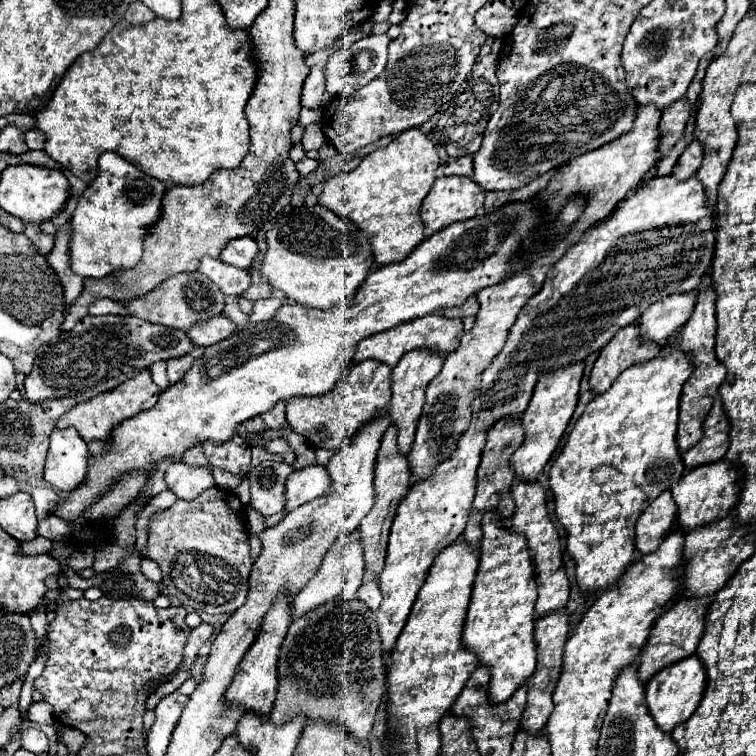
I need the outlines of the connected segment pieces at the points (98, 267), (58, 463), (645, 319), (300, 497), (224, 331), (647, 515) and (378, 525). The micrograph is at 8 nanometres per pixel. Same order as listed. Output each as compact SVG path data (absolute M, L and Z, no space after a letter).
M117 153L99 157L99 173L77 201L71 225L69 263L81 277L101 279L115 269L135 267L143 251L143 235L159 217L159 201L165 183L139 171Z
M55 429L49 439L45 481L59 491L71 493L87 479L89 447L75 429Z
M695 291L671 295L655 301L639 317L637 327L641 329L641 341L655 341L659 347L667 343L671 333L675 333L693 313Z
M311 465L291 473L285 483L285 511L293 511L313 499L329 493L329 475L325 467Z
M217 315L213 319L195 323L187 331L187 337L191 339L191 343L195 347L209 347L209 345L215 345L215 343L227 339L233 333L235 333L235 325L231 325L231 321L227 321L227 317Z
M663 491L655 501L649 503L649 507L637 519L635 547L641 553L651 553L653 549L657 549L663 543L665 535L671 531L673 521L675 521L675 501L669 491Z
M389 425L383 433L381 447L377 451L377 461L375 461L375 505L371 513L361 521L359 535L361 535L361 545L363 545L363 557L365 557L365 581L379 581L379 575L385 565L385 551L387 551L387 537L391 529L391 521L395 517L395 509L399 501L405 497L409 485L411 485L411 475L409 475L409 463L405 457L399 457L399 451L395 449L395 427Z

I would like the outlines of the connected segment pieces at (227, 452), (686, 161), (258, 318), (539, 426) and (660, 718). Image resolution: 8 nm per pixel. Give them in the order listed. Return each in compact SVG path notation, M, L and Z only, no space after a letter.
M235 435L225 443L203 443L203 453L209 459L211 467L219 467L227 473L245 477L251 463L251 447L245 443L243 437Z
M697 141L689 143L687 149L685 149L685 151L681 153L681 157L677 159L671 175L673 175L677 181L685 181L685 179L693 177L695 171L699 169L699 165L701 165L701 157L703 157L701 145L699 145Z
M259 299L259 301L255 301L255 307L253 307L249 319L251 319L253 323L269 321L281 305L283 305L281 299Z
M575 363L575 365L569 365L567 369L561 369L559 373L549 373L547 377L539 377L539 385L535 385L531 405L527 407L527 413L523 413L523 417L519 419L521 427L525 429L525 441L511 457L511 469L515 471L515 479L535 481L539 471L551 459L573 415L573 409L577 405L577 393L579 393L583 367L585 367L583 363Z
M691 655L689 659L683 659L675 665L669 665L663 671L659 671L657 675L653 675L645 685L645 697L647 697L649 715L653 717L657 727L661 731L669 733L669 731L673 731L673 727L687 721L687 717L691 717L691 713L695 711L695 707L699 705L699 701L703 697L703 685L705 685L703 665L699 665L699 659L695 655Z

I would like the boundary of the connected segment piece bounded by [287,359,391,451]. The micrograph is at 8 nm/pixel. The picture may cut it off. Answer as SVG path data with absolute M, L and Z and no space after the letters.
M361 361L353 365L327 395L293 397L287 401L287 423L301 433L313 447L339 451L345 441L353 439L367 423L381 417L391 401L391 367L381 361Z

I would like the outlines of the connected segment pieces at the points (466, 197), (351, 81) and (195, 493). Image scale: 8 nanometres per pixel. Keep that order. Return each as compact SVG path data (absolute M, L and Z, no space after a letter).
M437 177L421 205L421 221L435 233L455 221L477 215L485 201L485 191L471 177Z
M371 35L365 39L355 41L349 49L335 51L325 67L325 87L331 95L345 95L349 97L375 77L379 77L387 63L387 51L389 51L389 37L387 35Z
M177 461L167 469L165 483L179 499L195 499L215 485L211 467L189 467L183 461Z

